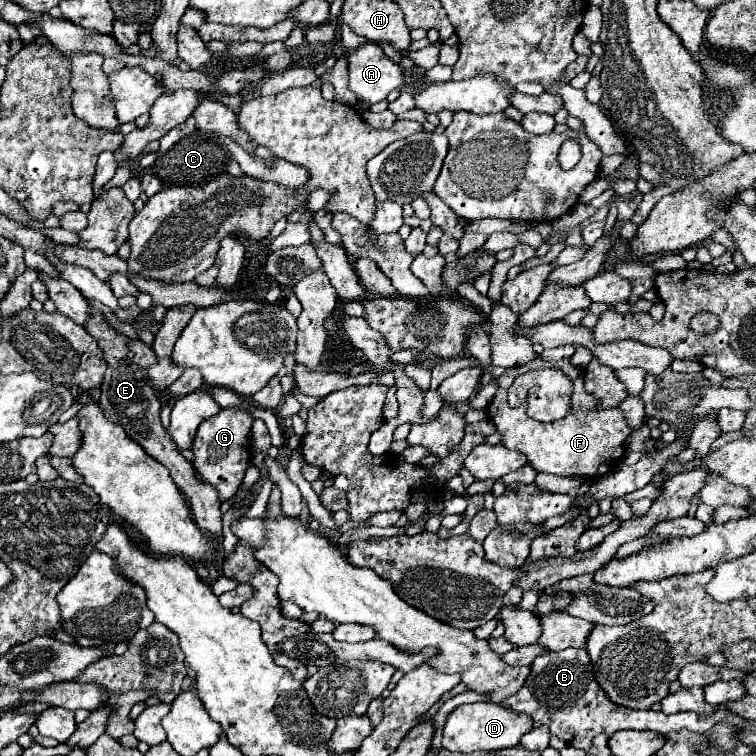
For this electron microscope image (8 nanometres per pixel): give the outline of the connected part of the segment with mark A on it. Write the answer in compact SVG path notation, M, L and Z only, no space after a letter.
M366 43L348 55L350 89L358 99L378 103L388 97L390 91L400 89L404 83L404 71L398 63L388 59L376 43Z

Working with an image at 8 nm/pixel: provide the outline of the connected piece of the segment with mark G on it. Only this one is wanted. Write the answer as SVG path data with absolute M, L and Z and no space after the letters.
M228 407L228 409L220 409L214 417L206 419L200 427L198 427L198 435L196 441L192 445L192 453L194 453L194 467L196 471L210 481L210 485L214 485L220 493L220 501L226 501L230 497L236 495L238 487L242 485L244 473L250 467L250 429L252 429L254 417L240 407Z

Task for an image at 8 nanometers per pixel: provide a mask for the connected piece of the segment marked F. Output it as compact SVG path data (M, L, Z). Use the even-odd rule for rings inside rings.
M536 359L528 363L528 365L520 365L520 367L510 367L504 371L504 375L500 375L498 379L498 391L494 395L494 399L488 405L488 415L496 425L496 431L502 435L502 445L510 451L520 451L528 457L530 465L536 471L544 471L544 473L554 473L554 475L566 475L566 477L602 477L606 473L610 473L612 469L616 469L616 465L622 463L624 457L624 441L630 433L626 421L624 421L624 413L620 409L608 409L608 411L596 411L596 399L592 395L584 393L584 371L574 367L570 363L570 359L558 359L558 361L544 361L544 359ZM538 367L560 367L564 373L568 373L568 377L574 383L574 393L572 393L572 409L574 413L570 417L566 417L564 421L558 423L540 423L534 421L527 415L526 405L520 407L511 407L506 401L506 391L512 385L514 377L518 377L520 373L526 373L528 369L538 369Z

